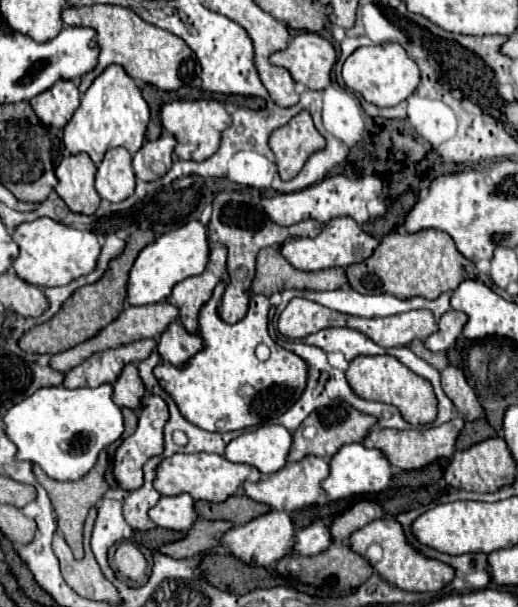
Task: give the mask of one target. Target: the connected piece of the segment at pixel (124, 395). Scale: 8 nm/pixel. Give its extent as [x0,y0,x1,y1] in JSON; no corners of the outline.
[113,363,145,411]

